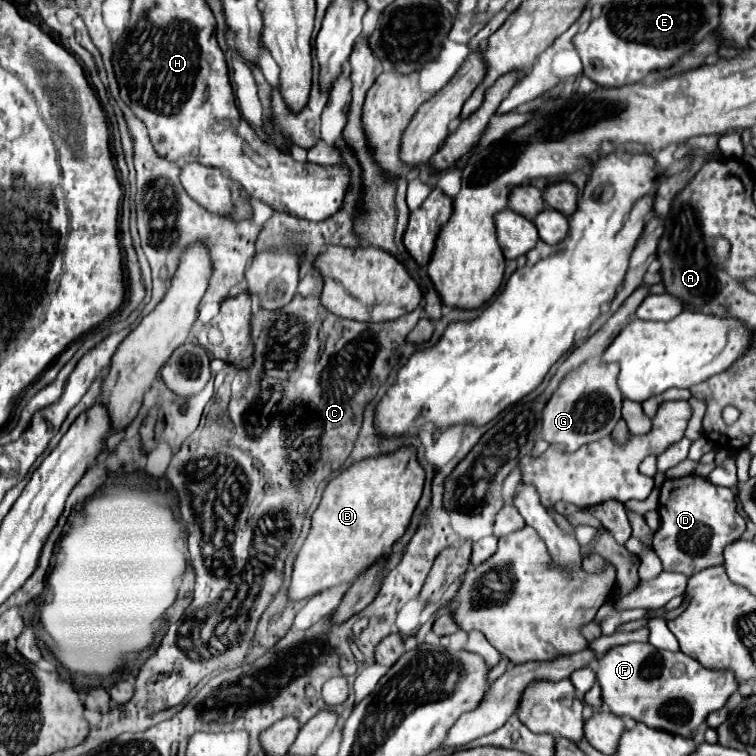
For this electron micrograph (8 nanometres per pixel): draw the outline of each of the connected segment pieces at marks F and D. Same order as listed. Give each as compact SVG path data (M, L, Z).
M628 643L618 645L606 651L598 661L596 681L602 687L602 701L610 707L610 711L618 717L632 717L634 721L640 721L648 727L662 729L674 735L688 737L690 729L696 729L700 723L704 723L706 715L714 709L722 709L728 701L728 697L738 689L738 681L732 671L720 671L720 669L706 669L696 659L686 657L684 653L672 653L652 647L650 643Z
M696 475L666 479L660 489L658 513L660 527L654 533L652 547L658 553L664 571L676 571L688 577L700 569L722 565L724 549L738 541L746 529L746 521L736 511L734 491L716 487L708 479Z

